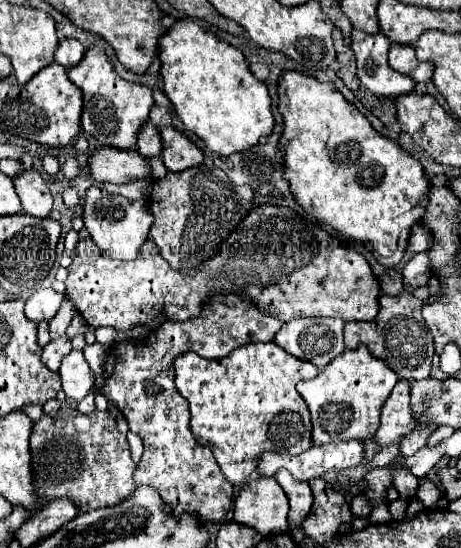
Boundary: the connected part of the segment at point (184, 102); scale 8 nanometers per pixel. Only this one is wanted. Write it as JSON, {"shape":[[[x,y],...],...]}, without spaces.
{"shape":[[[181,19],[175,21],[159,39],[159,59],[161,59],[161,79],[165,95],[173,103],[183,125],[197,137],[201,137],[213,153],[231,155],[249,149],[257,145],[261,139],[267,139],[271,135],[275,125],[271,115],[271,97],[267,93],[265,83],[253,77],[239,49],[217,39],[213,33],[205,31],[195,21]]]}

